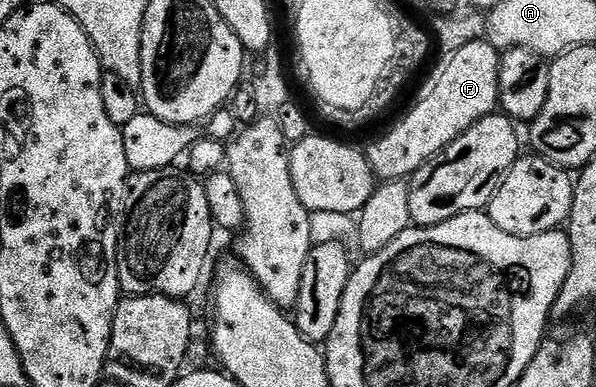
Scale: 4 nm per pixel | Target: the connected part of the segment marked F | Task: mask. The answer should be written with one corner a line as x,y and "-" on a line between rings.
486,39
475,40
462,46
462,50
451,53
447,57
448,65
437,74
432,89
409,110
408,117
401,124
394,125
381,140
374,141
369,148
366,148
373,177
380,182
411,178
427,160
437,156
443,148
450,146
450,142
454,142
463,132
470,130
472,124
493,115
500,103
500,91
498,90
500,58
501,53
488,44

